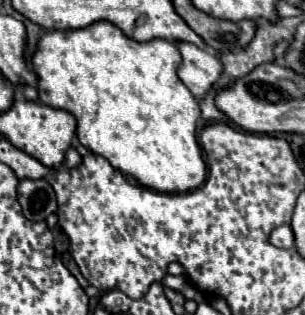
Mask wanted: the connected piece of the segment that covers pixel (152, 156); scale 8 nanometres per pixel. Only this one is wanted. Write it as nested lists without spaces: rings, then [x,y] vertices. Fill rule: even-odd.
[[[107,20],[77,30],[49,30],[39,40],[31,58],[33,72],[37,74],[39,100],[53,108],[65,108],[77,118],[79,142],[87,150],[107,158],[113,168],[135,176],[143,186],[167,194],[191,192],[207,176],[207,166],[195,140],[201,112],[195,96],[191,96],[177,76],[179,62],[181,54],[173,42],[163,38],[137,42]]]

